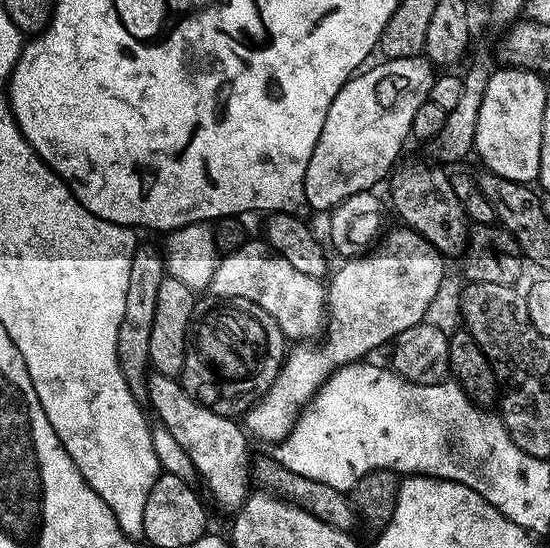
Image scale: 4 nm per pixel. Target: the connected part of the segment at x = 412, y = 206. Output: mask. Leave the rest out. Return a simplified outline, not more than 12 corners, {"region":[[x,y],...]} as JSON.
{"region":[[408,165],[392,205],[439,253],[463,254],[470,222],[449,174]]}

